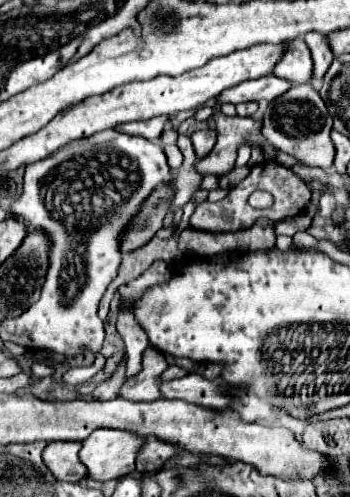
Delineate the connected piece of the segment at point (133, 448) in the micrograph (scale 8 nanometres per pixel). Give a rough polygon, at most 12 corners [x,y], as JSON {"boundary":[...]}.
{"boundary":[[96,429],[82,441],[90,479],[134,473],[144,437]]}

